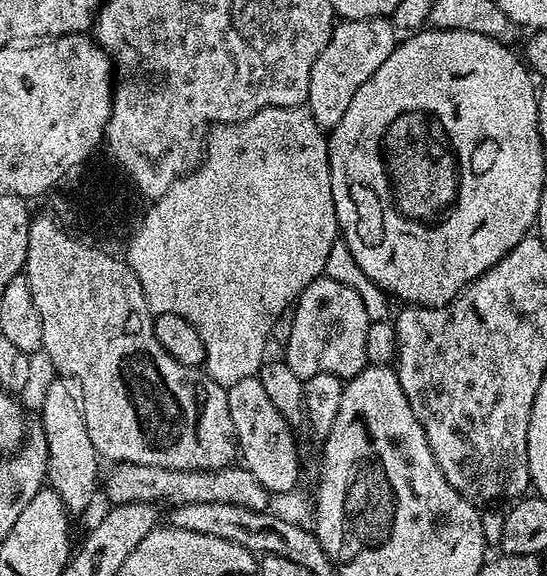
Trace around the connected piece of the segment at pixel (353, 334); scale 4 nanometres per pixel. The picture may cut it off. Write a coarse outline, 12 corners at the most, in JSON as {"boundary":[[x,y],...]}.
{"boundary":[[353,288],[299,293],[285,360],[299,378],[350,380],[373,323]]}

